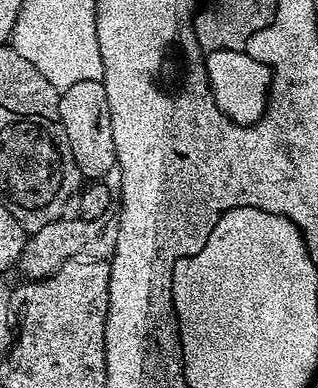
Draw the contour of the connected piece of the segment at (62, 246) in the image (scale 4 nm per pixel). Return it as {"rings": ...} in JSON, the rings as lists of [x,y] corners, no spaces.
{"rings":[[[112,211],[104,212],[94,220],[72,219],[62,218],[51,222],[26,239],[25,249],[16,267],[18,273],[25,275],[26,281],[47,278],[68,260],[109,260],[112,257],[117,241],[117,218]]]}

